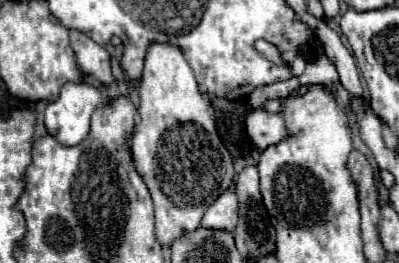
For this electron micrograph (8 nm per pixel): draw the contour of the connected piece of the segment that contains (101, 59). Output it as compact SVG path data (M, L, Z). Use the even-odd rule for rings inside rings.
M70 30L70 38L75 38L72 50L76 52L82 72L94 78L98 84L110 88L114 84L114 76L110 68L110 52L80 30Z

